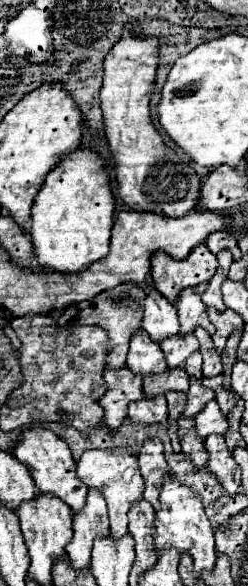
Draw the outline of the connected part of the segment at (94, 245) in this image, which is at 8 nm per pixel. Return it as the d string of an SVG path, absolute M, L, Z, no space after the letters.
M77 147L49 171L33 203L29 235L35 245L35 263L53 267L59 273L77 273L81 267L103 259L109 253L115 197L109 173L99 153Z

